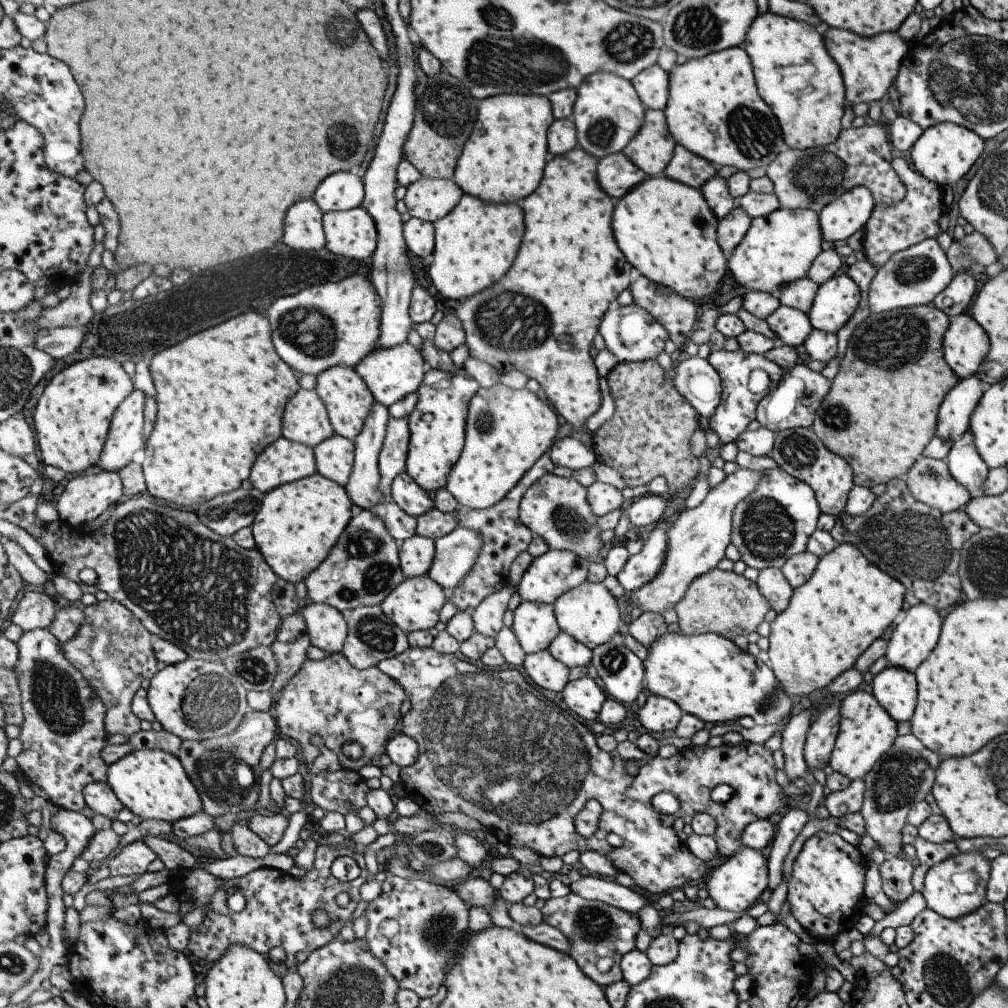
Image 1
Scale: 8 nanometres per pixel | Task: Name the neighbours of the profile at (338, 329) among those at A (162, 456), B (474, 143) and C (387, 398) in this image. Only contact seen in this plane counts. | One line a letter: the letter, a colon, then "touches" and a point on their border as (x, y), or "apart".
A: touches (274, 344)
B: apart
C: touches (365, 357)

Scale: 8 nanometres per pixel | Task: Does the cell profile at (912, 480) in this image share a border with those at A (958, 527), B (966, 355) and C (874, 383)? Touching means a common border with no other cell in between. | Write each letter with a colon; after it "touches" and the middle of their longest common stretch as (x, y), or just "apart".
A: touches (924, 503)
B: apart
C: touches (912, 464)

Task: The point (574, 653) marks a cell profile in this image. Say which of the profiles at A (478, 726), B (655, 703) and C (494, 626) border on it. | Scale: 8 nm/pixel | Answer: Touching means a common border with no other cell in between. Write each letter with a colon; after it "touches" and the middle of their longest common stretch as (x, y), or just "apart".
A: apart
B: apart
C: apart

